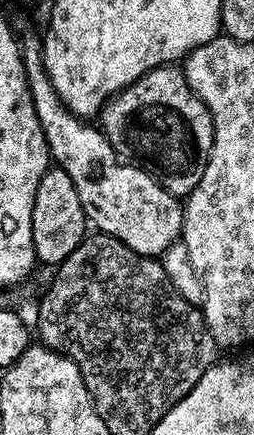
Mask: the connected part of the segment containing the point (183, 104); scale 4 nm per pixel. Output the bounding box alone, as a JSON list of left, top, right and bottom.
[99,66,213,196]

